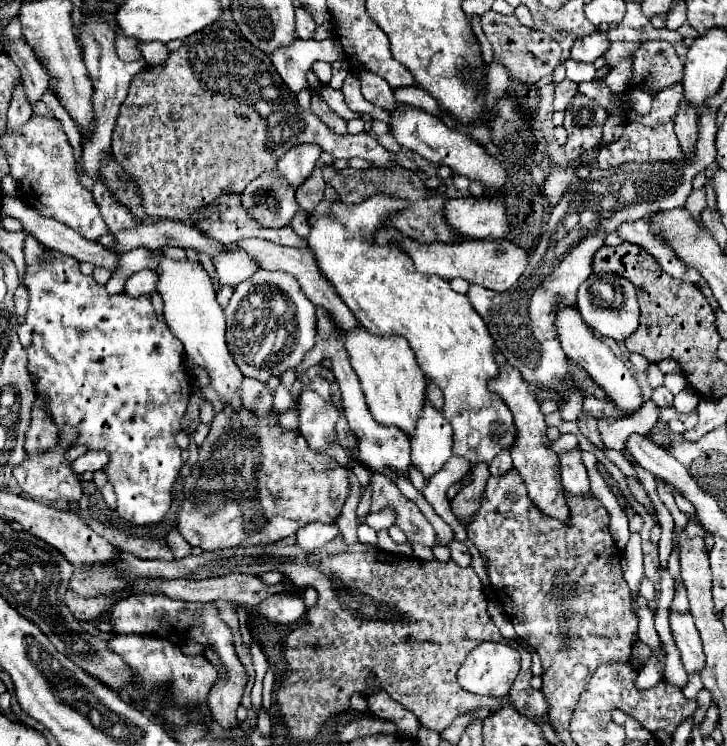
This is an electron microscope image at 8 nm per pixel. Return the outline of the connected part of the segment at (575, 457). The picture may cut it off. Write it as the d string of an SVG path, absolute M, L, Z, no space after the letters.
M580 448L560 454L560 472L562 472L562 486L570 494L588 494L588 474L582 464Z

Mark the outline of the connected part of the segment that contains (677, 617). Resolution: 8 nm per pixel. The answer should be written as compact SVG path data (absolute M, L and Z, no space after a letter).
M672 610L670 612L670 628L672 628L672 636L680 650L686 672L688 674L700 672L704 668L704 652L702 652L700 634L694 626L692 616L688 612L680 614L680 612Z

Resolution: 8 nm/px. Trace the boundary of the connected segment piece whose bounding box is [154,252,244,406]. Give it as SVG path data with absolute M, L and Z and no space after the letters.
M156 252L154 258L158 262L158 268L154 270L158 276L156 290L164 300L164 320L168 328L184 344L184 352L188 360L194 366L202 366L208 370L210 380L212 380L210 384L214 386L214 390L218 390L224 404L240 406L242 402L240 402L238 388L244 376L228 352L228 346L224 340L224 332L226 332L224 310L214 298L214 286L212 286L210 276L202 268L202 264L192 262L190 258L174 260L166 256L164 252Z

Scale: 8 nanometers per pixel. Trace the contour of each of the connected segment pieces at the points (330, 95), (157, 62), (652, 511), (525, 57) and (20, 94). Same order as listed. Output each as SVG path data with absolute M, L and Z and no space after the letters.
M320 82L320 88L326 88L320 96L324 98L324 102L328 102L328 106L330 106L334 112L340 114L340 118L344 118L344 120L352 120L352 118L354 118L354 112L348 108L348 104L346 104L346 100L344 100L344 94L342 94L340 90L334 90L334 88L330 88L330 86L324 86L322 82Z
M138 42L138 50L150 66L162 66L170 54L166 44L162 42Z
M630 476L628 478L628 488L630 488L630 494L646 508L646 512L658 522L658 514L656 514L656 508L654 508L654 504L652 504L652 500L650 500L650 496L648 496L648 492L642 488L642 484L634 478L634 476Z
M490 10L482 16L482 30L484 30L488 42L492 44L494 60L504 64L518 80L522 80L526 84L534 84L540 78L550 76L560 62L562 50L560 50L558 42L548 38L548 34L544 34L544 32L528 30L526 26L522 26L516 20L516 16L502 16L502 14L496 14Z
M18 82L12 90L12 100L8 108L8 126L22 126L32 116L32 106L26 98L24 86Z

